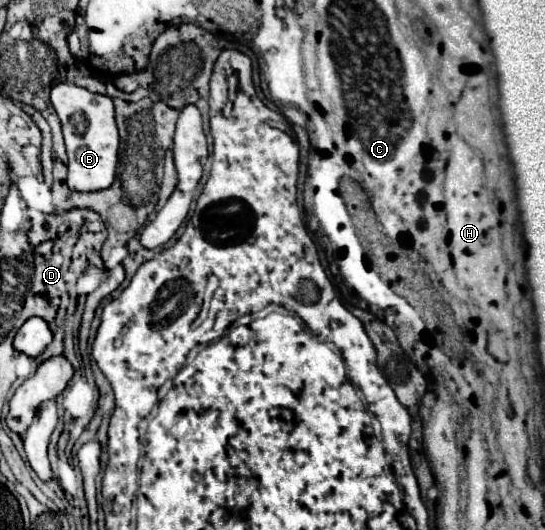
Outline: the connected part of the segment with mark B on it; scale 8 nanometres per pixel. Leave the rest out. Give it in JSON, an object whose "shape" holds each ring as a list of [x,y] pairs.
{"shape":[[[59,83],[51,89],[51,105],[55,107],[63,125],[63,137],[69,157],[69,175],[67,175],[69,189],[79,193],[109,189],[115,181],[117,149],[119,149],[119,131],[115,125],[115,111],[111,97],[91,93],[73,83]]]}

